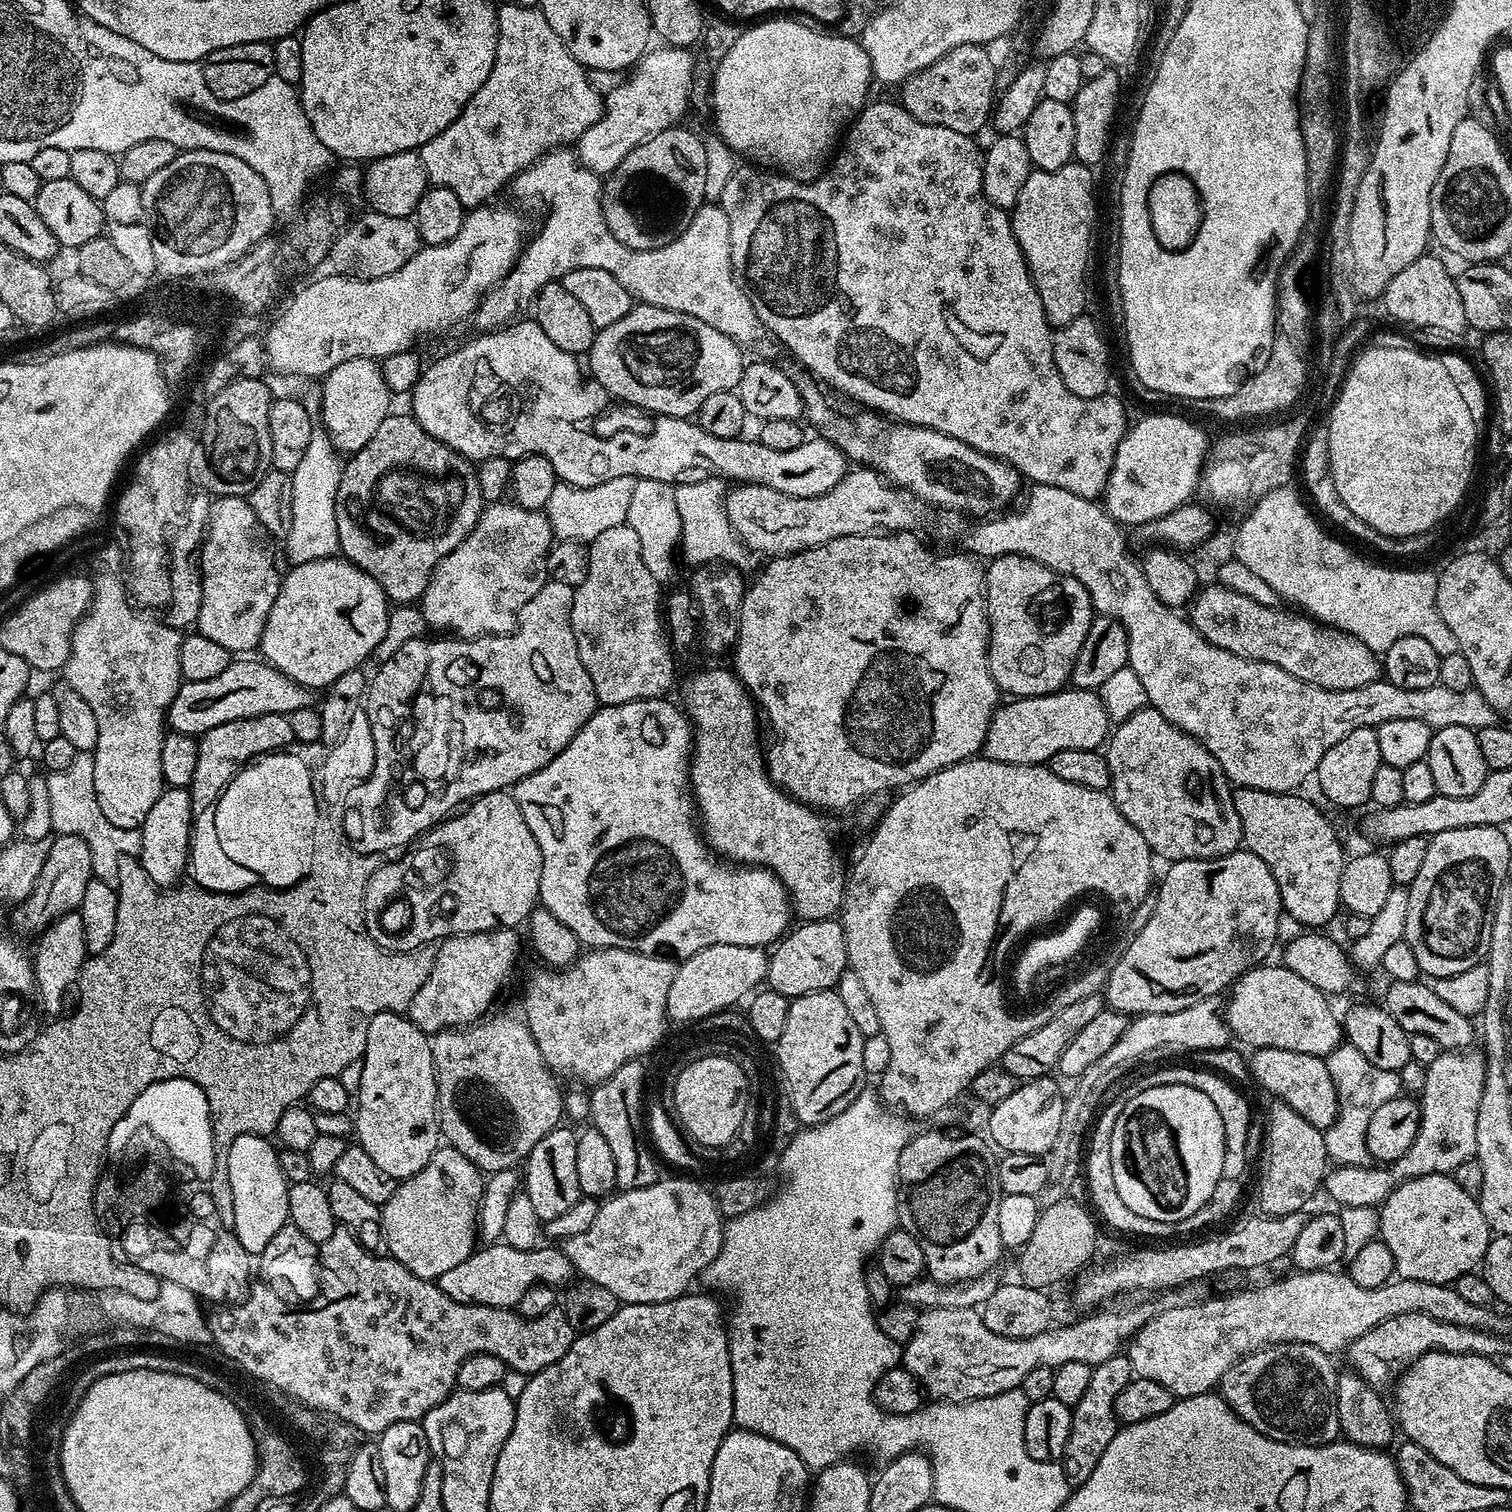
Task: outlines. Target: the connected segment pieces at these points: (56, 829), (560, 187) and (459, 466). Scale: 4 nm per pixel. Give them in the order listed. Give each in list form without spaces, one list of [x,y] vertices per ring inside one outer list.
[[[77,752],[73,764],[66,770],[47,773],[46,790],[50,794],[50,822],[53,833],[82,838],[82,842],[86,842],[86,846],[90,848],[93,877],[115,886],[118,882],[118,858],[123,856],[139,857],[140,829],[114,826],[114,822],[110,822],[110,818],[106,818],[106,814],[102,814],[102,806],[98,806],[98,798],[94,790],[94,758],[92,753]]]
[[[553,150],[547,152],[541,160],[535,160],[524,172],[518,173],[510,185],[513,192],[520,200],[541,200],[548,204],[548,213],[536,232],[536,237],[529,239],[524,245],[524,251],[520,259],[516,261],[516,267],[504,277],[502,283],[493,288],[483,300],[480,307],[474,313],[477,329],[495,330],[507,325],[517,315],[520,304],[535,301],[537,294],[545,284],[563,281],[570,270],[582,270],[593,268],[594,270],[606,270],[614,274],[626,290],[630,290],[633,301],[642,304],[653,304],[666,310],[674,310],[682,314],[690,314],[694,318],[702,318],[714,330],[722,330],[722,334],[729,336],[734,343],[747,346],[756,344],[763,336],[766,336],[764,323],[758,318],[750,298],[742,290],[742,286],[734,278],[732,263],[730,262],[730,222],[722,211],[719,203],[708,202],[698,210],[698,214],[690,222],[690,226],[674,242],[670,242],[661,248],[654,250],[634,250],[630,246],[622,246],[604,221],[602,210],[602,180],[596,173],[586,166],[582,166],[576,158],[575,151]]]
[[[389,414],[382,422],[382,426],[378,426],[378,430],[374,430],[370,442],[366,442],[366,446],[362,446],[362,450],[351,453],[347,457],[338,482],[336,521],[338,522],[339,551],[342,553],[343,559],[348,560],[362,570],[366,570],[366,574],[370,574],[370,578],[374,578],[374,582],[378,582],[378,586],[382,586],[382,590],[388,595],[389,601],[393,605],[399,606],[419,601],[420,597],[424,595],[426,586],[430,582],[436,567],[468,537],[470,530],[474,530],[478,518],[484,513],[486,501],[482,498],[482,490],[478,490],[478,478],[476,477],[473,461],[469,460],[467,456],[463,456],[461,452],[456,452],[450,446],[446,446],[426,430],[422,430],[422,426],[415,416],[411,414],[396,415]]]

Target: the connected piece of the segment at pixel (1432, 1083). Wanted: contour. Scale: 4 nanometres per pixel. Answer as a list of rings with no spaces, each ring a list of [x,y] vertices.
[[[1441,1051],[1440,1056],[1434,1058],[1434,1062],[1426,1065],[1426,1086],[1418,1100],[1420,1106],[1420,1129],[1410,1146],[1410,1150],[1406,1150],[1406,1154],[1402,1154],[1402,1158],[1392,1161],[1387,1166],[1365,1166],[1362,1168],[1333,1167],[1324,1177],[1323,1191],[1325,1193],[1328,1191],[1329,1198],[1336,1203],[1336,1206],[1375,1209],[1384,1203],[1384,1199],[1402,1181],[1413,1180],[1426,1174],[1438,1174],[1439,1172],[1450,1174],[1458,1166],[1462,1166],[1462,1162],[1473,1159],[1476,1154],[1475,1122],[1478,1115],[1478,1102],[1481,1101],[1482,1097],[1484,1066],[1485,1053],[1483,1051]]]

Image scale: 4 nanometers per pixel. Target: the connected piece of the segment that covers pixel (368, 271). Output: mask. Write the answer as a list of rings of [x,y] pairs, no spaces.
[[[368,210],[357,215],[336,237],[330,249],[330,261],[339,275],[350,276],[353,280],[373,280],[386,278],[386,274],[394,274],[394,270],[402,270],[421,247],[415,219],[407,216],[390,218]]]

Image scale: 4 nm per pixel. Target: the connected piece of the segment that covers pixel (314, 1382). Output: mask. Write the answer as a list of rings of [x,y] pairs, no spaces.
[[[336,1227],[334,1234],[330,1234],[330,1238],[326,1238],[326,1242],[319,1244],[318,1251],[320,1253],[321,1271],[320,1293],[312,1299],[310,1306],[301,1308],[289,1306],[283,1300],[280,1300],[278,1294],[274,1294],[274,1290],[270,1290],[264,1283],[253,1283],[248,1289],[248,1296],[245,1300],[231,1305],[227,1310],[224,1310],[228,1312],[222,1313],[217,1320],[214,1320],[214,1344],[216,1340],[221,1354],[229,1356],[242,1371],[249,1372],[254,1379],[261,1380],[264,1384],[273,1384],[278,1391],[293,1396],[293,1401],[299,1402],[307,1408],[315,1409],[320,1414],[329,1412],[332,1415],[330,1417],[337,1421],[349,1423],[350,1426],[356,1427],[361,1434],[368,1434],[368,1432],[379,1434],[386,1431],[390,1426],[394,1426],[394,1422],[423,1421],[427,1412],[434,1410],[434,1406],[438,1406],[447,1396],[452,1395],[456,1388],[458,1368],[462,1366],[462,1362],[466,1362],[466,1358],[470,1358],[474,1354],[494,1354],[494,1358],[502,1358],[502,1362],[509,1370],[522,1372],[529,1377],[546,1370],[546,1366],[554,1366],[554,1362],[558,1362],[558,1358],[562,1358],[562,1354],[566,1354],[566,1350],[570,1350],[570,1346],[576,1341],[578,1333],[572,1329],[566,1314],[559,1307],[550,1309],[549,1312],[538,1318],[528,1320],[525,1316],[520,1315],[519,1311],[510,1308],[454,1302],[454,1298],[446,1298],[446,1294],[442,1294],[439,1283],[418,1278],[418,1274],[410,1274],[410,1270],[406,1270],[406,1266],[402,1266],[397,1260],[393,1260],[387,1255],[373,1254],[366,1251],[342,1227]]]

